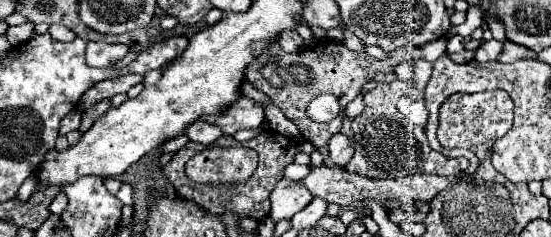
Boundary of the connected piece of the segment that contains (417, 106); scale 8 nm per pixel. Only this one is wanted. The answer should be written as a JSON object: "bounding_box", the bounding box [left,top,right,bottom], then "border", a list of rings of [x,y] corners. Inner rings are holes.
{"bounding_box":[397,99,427,125],"border":[[[399,99],[397,101],[397,109],[399,113],[403,113],[405,117],[409,117],[413,121],[413,125],[425,125],[427,121],[427,107],[423,101],[407,101],[407,99]]]}

